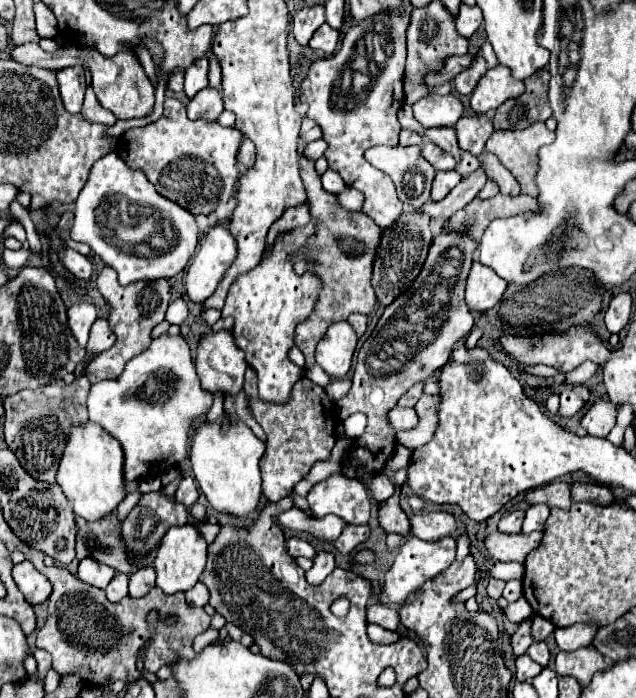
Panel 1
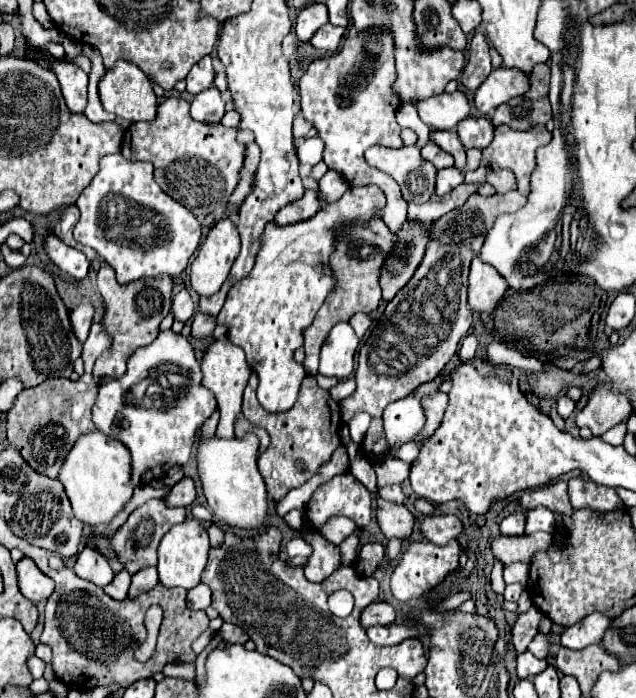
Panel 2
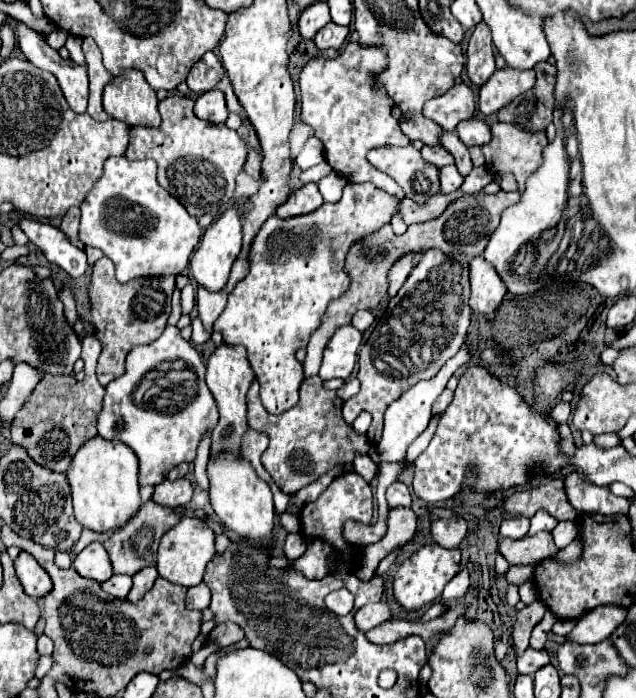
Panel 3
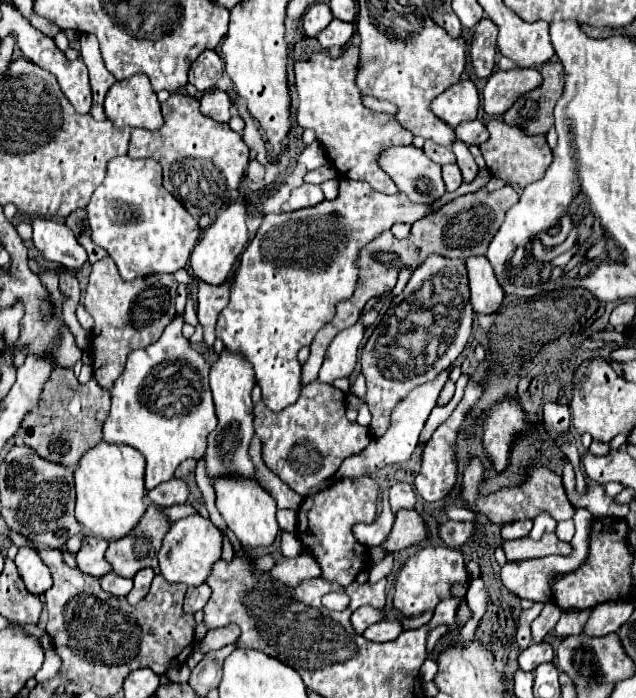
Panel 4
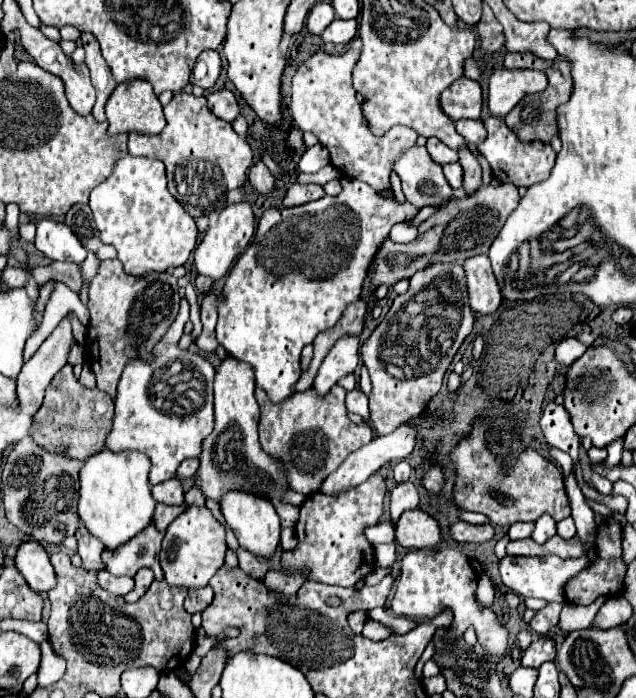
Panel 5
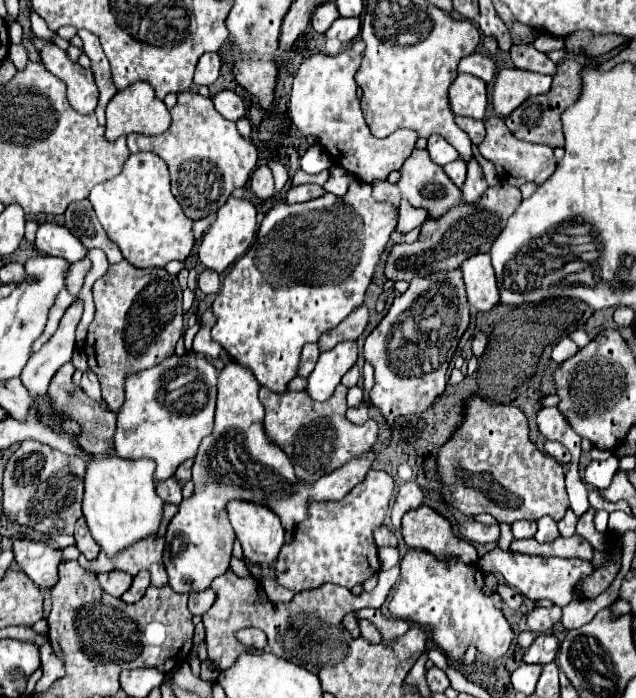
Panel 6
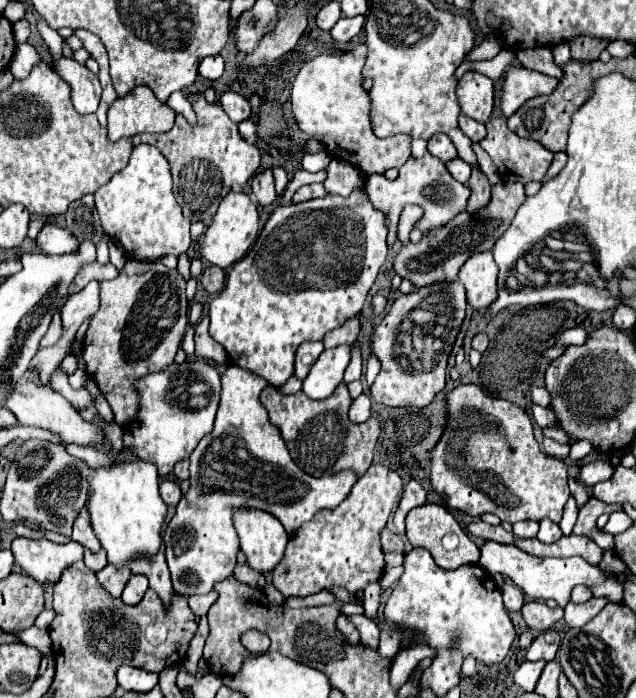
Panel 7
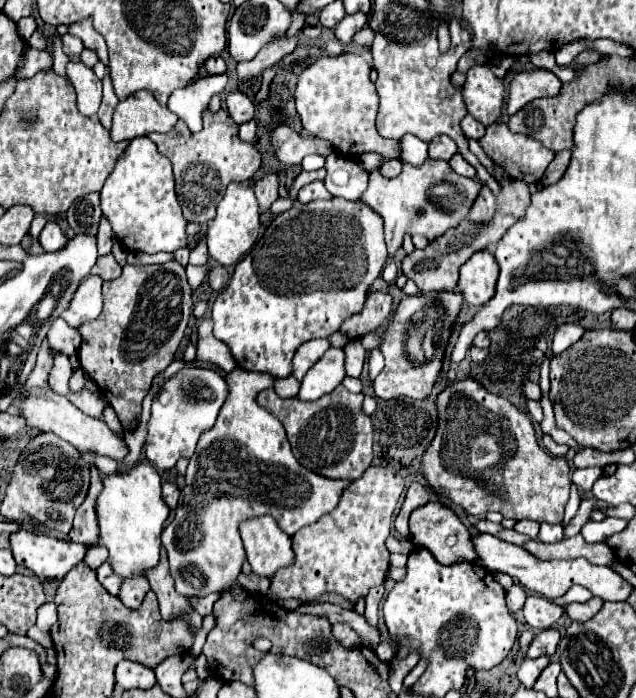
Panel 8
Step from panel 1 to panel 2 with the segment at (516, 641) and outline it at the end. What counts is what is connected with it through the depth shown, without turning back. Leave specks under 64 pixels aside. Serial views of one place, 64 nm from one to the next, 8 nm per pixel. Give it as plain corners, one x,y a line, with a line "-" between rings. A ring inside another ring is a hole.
532,606
528,612
524,612
516,618
516,624
512,628
512,644
518,654
528,648
530,640
538,632
538,624
542,618
544,618
544,614
540,614
540,610
536,606

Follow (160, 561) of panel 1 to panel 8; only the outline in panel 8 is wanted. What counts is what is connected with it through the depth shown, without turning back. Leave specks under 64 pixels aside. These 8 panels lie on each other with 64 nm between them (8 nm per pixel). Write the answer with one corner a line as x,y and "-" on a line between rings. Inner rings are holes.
236,368
226,376
226,384
230,388
230,394
220,410
214,428
206,430
198,440
196,452
192,454
190,466
186,470
186,486
180,492
174,520
162,532
162,546
168,552
170,574
176,580
176,592
186,598
220,594
232,588
232,592
236,592
236,600
244,600
244,596
248,596
248,590
238,582
242,564
246,560
244,544
238,530
240,522
270,514
288,536
294,536
300,528
320,520
324,514
334,510
342,488
346,488
348,484
348,480
316,476
314,472
308,472
308,468
298,464
298,460
292,456
292,448
288,444
288,438
284,436
284,426
280,424
280,420
276,420
276,416
264,412
264,408
256,404
258,390
274,386
272,376

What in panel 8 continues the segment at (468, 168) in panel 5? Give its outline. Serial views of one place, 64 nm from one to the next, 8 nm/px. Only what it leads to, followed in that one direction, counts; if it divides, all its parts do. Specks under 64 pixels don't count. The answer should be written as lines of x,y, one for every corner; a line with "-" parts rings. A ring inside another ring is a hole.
482,186
482,192
480,192
478,200
474,202
468,220
472,220
472,224
488,224
492,220
494,212
496,212
496,198
488,186

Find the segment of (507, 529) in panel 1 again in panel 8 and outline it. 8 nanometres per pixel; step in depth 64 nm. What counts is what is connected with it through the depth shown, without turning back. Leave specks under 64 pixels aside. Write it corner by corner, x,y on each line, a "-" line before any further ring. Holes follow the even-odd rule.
520,520
520,522
516,522
516,526
514,526
514,530
516,532
520,532
520,534
526,534
526,536
530,536
530,538
536,538
538,536
538,522
532,522
532,520

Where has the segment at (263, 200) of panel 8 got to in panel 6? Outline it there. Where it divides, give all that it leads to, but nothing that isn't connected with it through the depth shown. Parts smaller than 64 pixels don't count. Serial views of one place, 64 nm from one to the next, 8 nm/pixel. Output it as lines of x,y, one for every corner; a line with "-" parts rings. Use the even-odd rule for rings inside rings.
258,166
250,176
250,188
256,198
268,200
275,194
274,178
268,166

